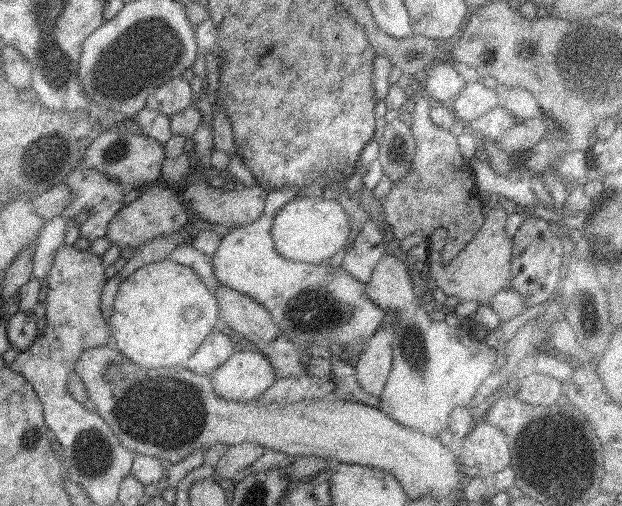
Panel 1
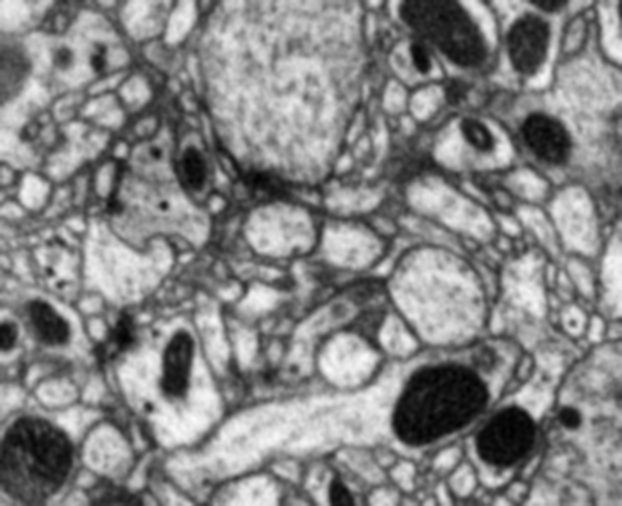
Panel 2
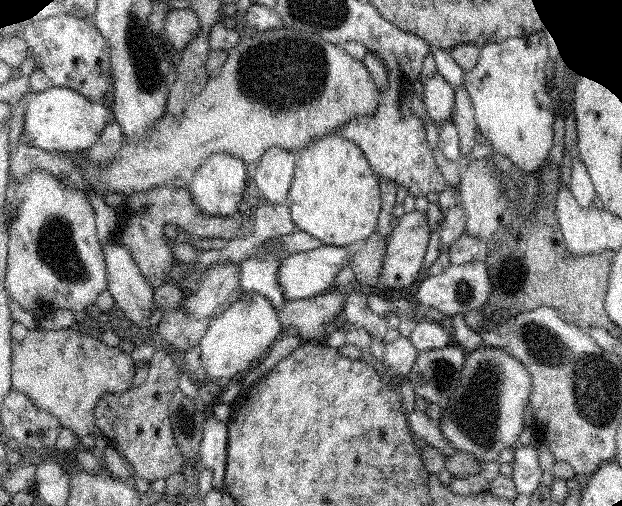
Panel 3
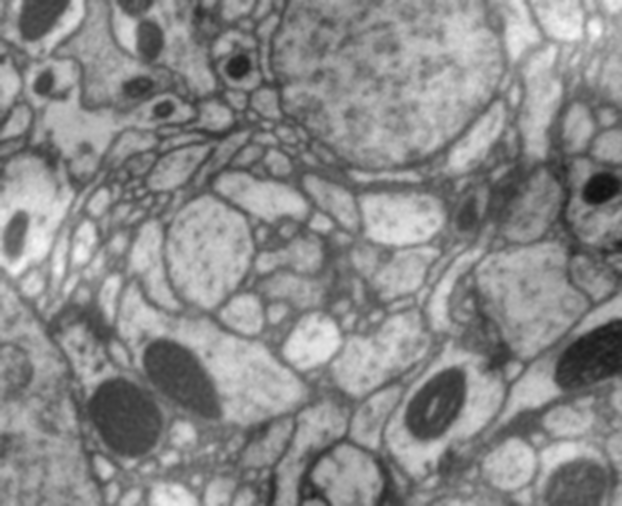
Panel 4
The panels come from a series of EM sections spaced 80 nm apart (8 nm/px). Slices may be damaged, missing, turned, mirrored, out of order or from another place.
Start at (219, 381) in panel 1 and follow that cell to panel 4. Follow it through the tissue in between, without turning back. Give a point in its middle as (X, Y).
(314, 338)

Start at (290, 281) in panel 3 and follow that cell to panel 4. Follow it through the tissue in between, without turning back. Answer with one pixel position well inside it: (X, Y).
(262, 200)

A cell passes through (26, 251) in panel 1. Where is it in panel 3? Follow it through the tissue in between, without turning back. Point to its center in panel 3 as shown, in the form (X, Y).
(465, 122)

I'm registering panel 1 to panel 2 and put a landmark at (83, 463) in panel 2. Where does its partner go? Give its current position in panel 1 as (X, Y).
(512, 462)

